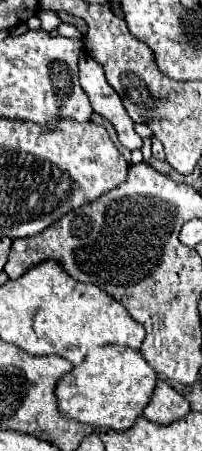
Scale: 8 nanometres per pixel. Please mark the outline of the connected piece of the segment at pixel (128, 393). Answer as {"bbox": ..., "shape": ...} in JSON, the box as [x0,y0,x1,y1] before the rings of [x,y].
{"bbox":[55,346,157,430],"shape":[[[101,346],[91,352],[79,366],[59,378],[55,396],[59,402],[59,412],[75,422],[99,430],[127,430],[143,414],[153,388],[157,372],[145,362],[141,352],[135,352],[125,346]]]}

